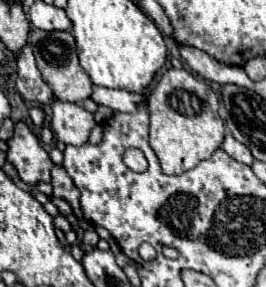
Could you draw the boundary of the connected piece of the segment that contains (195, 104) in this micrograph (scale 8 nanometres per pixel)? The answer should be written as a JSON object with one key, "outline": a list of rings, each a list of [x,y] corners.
{"outline":[[[169,69],[151,91],[147,109],[151,117],[149,143],[161,161],[163,173],[167,175],[189,171],[199,161],[209,159],[223,143],[225,125],[219,115],[219,99],[201,77],[187,69]]]}

